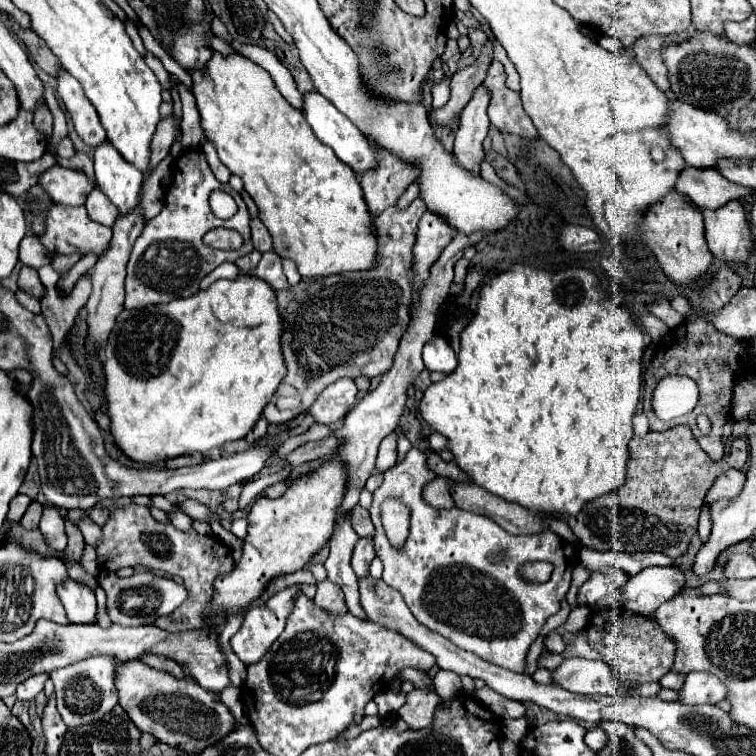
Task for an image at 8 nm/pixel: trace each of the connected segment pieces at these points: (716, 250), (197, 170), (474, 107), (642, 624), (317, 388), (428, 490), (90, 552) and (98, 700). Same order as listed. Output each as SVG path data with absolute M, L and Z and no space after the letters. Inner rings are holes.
M729 201L717 211L703 211L705 215L705 239L709 251L727 263L745 261L751 249L749 223L743 207L737 201Z
M189 151L183 153L173 171L173 183L167 189L165 195L165 207L161 213L153 219L147 221L143 233L135 241L135 247L131 251L131 259L127 265L127 279L125 279L125 309L141 309L145 305L153 303L169 303L173 299L181 297L191 297L199 291L199 281L209 275L217 265L229 261L237 261L239 257L245 257L249 251L253 251L253 241L251 241L251 217L247 211L245 201L241 199L239 193L235 193L229 183L219 183L215 175L211 173L205 155L201 151ZM215 189L225 189L231 191L235 197L239 211L229 219L221 221L217 219L211 209L209 209L209 193ZM213 227L231 227L237 229L245 243L237 251L219 251L203 245L201 237L213 229Z
M481 85L477 87L473 99L463 109L459 119L459 131L455 135L455 161L463 169L467 169L473 175L481 175L481 163L485 161L485 151L481 147L483 139L489 133L489 91Z
M603 609L593 613L589 625L581 633L581 639L577 639L563 651L563 657L601 659L609 663L619 685L625 685L629 681L633 683L659 681L671 669L673 655L675 655L673 641L661 631L653 617L635 615L625 609ZM635 629L639 629L639 635L635 633Z
M419 195L405 209L389 207L381 213L381 217L375 219L379 251L377 251L377 265L373 269L345 271L345 273L335 273L329 277L313 277L313 279L303 277L295 287L275 291L279 315L283 321L281 349L283 349L287 375L263 411L263 417L267 419L269 425L281 425L305 413L309 405L313 405L313 401L321 395L321 389L325 389L329 383L337 381L339 377L359 377L359 375L377 377L391 369L399 341L411 321L409 319L411 247L415 243L417 219L423 211L425 211L425 203L421 201Z
M435 477L423 491L423 497L429 505L437 509L453 509L455 501L451 497L451 479L449 477Z
M85 545L85 553L83 553L83 559L81 559L81 565L83 569L89 573L89 575L97 575L99 573L99 565L97 565L97 551L93 545Z
M91 657L77 661L69 667L55 669L51 673L57 693L57 709L69 729L91 725L111 713L117 705L117 687L115 687L115 661L111 657Z

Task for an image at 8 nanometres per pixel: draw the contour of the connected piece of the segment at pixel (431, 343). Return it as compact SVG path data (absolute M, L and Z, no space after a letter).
M433 335L423 347L423 361L429 371L451 373L457 367L457 357L445 337Z

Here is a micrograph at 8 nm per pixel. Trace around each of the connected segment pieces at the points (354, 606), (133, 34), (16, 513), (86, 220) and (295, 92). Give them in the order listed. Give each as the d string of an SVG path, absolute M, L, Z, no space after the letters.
M351 513L343 515L339 519L339 523L335 525L333 537L329 539L329 557L325 561L325 569L329 575L329 581L337 583L343 593L345 593L345 601L349 607L349 613L365 619L365 613L359 605L359 581L349 565L351 561L351 553L353 553L353 545L359 541L359 535L353 529L353 521L351 521Z
M127 19L127 21L124 23L124 25L125 25L125 30L126 30L127 34L129 35L130 39L132 40L135 49L138 52L140 52L141 55L145 55L145 53L147 51L144 47L142 39L138 33L136 26L134 25L134 23L130 19Z
M17 495L17 497L11 501L11 509L9 509L7 519L11 519L11 521L19 521L19 519L23 517L25 509L29 507L29 503L31 503L31 499L29 499L27 495Z
M31 201L29 203L29 213L37 213L43 215L45 219L45 231L39 235L39 241L45 245L45 249L53 255L57 253L75 253L81 251L83 255L87 253L97 253L101 255L105 251L105 247L109 245L111 239L111 227L107 225L97 225L97 221L93 221L85 209L85 205L79 207L65 207L61 203L51 203L49 207L43 209L43 205L39 201Z
M233 39L229 45L231 45L233 51L237 51L237 53L245 55L247 59L255 61L257 65L261 65L261 67L273 77L273 81L275 81L277 89L281 91L281 95L283 95L293 107L301 109L301 101L303 101L303 99L301 99L301 93L299 93L299 89L297 89L297 85L295 85L295 79L293 79L291 71L289 71L271 51L267 51L267 49L263 49L263 47L257 47L257 45L239 43L239 41L235 41L235 39Z

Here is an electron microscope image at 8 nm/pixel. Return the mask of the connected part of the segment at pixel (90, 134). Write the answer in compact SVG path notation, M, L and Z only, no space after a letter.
M65 69L57 71L57 93L63 99L65 109L71 113L79 137L89 147L97 147L99 143L103 143L105 129L101 129L101 121L97 117L97 111L93 109L93 103L85 97L77 79L71 77L71 73L67 73Z

